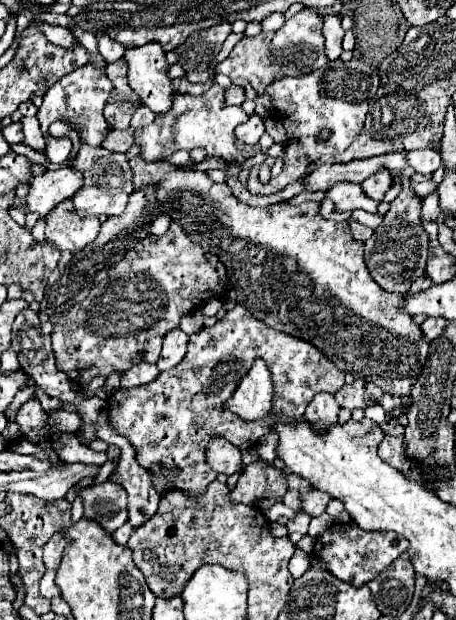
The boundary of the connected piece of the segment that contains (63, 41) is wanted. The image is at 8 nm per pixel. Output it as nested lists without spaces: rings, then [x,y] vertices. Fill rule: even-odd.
[[[34,22],[36,28],[42,28],[42,32],[46,34],[46,38],[56,44],[56,46],[64,46],[64,48],[72,48],[74,44],[78,44],[78,40],[72,36],[72,32],[68,28],[62,28],[62,26],[50,26],[50,24],[44,24],[44,22]]]

